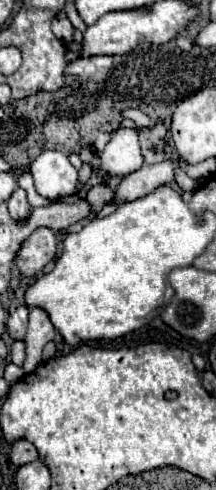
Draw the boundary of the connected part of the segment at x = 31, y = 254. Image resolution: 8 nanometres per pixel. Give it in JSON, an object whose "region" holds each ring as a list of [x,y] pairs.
{"region":[[[48,227],[36,229],[20,247],[16,265],[24,277],[34,277],[56,255],[56,237]]]}

